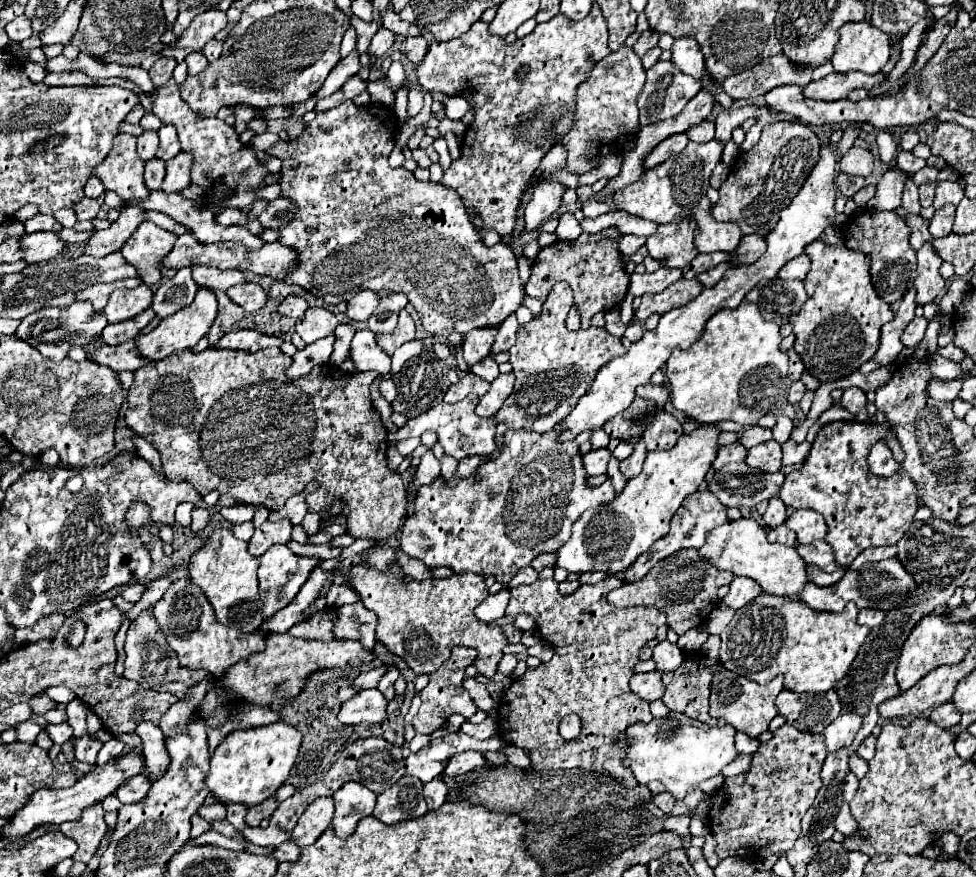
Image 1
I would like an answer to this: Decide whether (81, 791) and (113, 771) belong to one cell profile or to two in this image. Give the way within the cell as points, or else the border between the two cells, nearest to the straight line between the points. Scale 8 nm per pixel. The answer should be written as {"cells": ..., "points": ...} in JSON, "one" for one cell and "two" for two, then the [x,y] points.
{"cells":"one","points":[[99,786]]}

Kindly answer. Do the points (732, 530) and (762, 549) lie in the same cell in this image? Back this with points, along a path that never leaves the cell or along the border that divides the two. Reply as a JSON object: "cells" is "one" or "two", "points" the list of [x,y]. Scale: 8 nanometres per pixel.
{"cells":"one","points":[[745,542]]}

